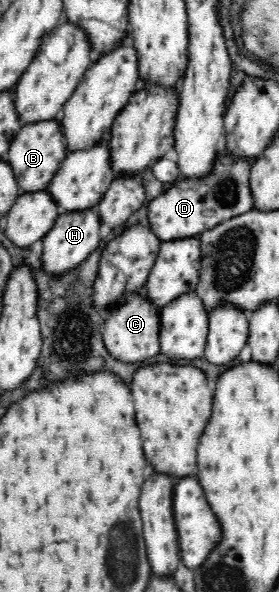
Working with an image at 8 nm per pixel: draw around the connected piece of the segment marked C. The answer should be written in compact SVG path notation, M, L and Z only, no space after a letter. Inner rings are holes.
M141 291L125 305L116 307L106 316L103 324L103 343L107 353L119 363L143 363L153 359L159 352L160 316L143 299Z

